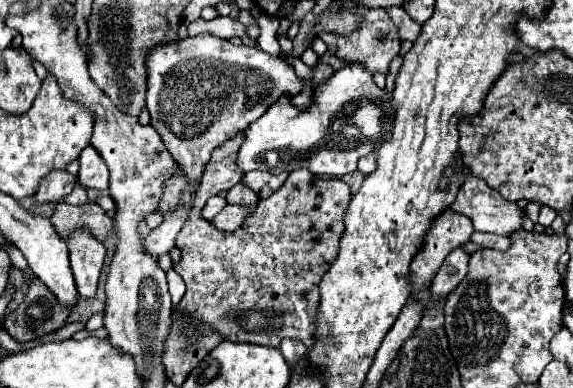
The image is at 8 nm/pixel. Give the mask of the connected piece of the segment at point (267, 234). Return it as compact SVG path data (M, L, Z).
M296 169L286 179L286 185L278 189L278 193L270 195L256 207L256 211L242 223L236 233L220 233L206 221L200 211L202 205L192 205L178 237L176 247L182 251L180 263L174 263L174 271L184 279L186 293L174 311L188 313L196 323L210 325L216 329L226 341L240 343L256 343L278 347L284 337L292 337L304 341L308 347L314 345L316 331L316 315L320 305L318 283L322 275L330 269L334 257L338 255L340 237L344 231L344 213L350 203L350 187L340 179L322 181L320 187L314 175L306 175L306 169Z

